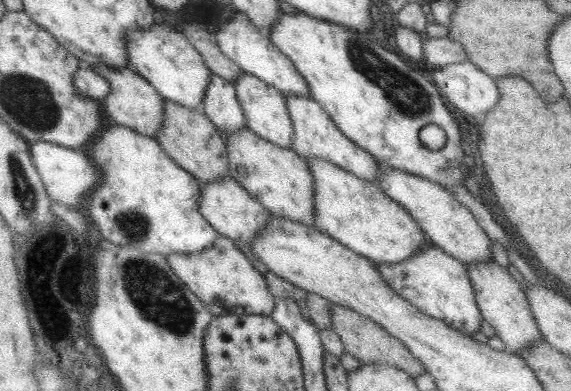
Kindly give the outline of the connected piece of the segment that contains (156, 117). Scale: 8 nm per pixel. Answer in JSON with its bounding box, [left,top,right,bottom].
[87,64,167,138]

